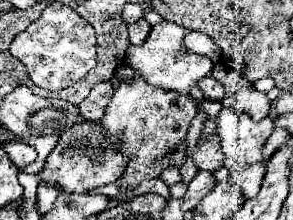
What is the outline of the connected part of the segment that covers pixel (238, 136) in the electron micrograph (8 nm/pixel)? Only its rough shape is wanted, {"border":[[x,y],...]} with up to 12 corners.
{"border":[[224,107],[218,137],[232,181],[256,197],[272,119]]}

